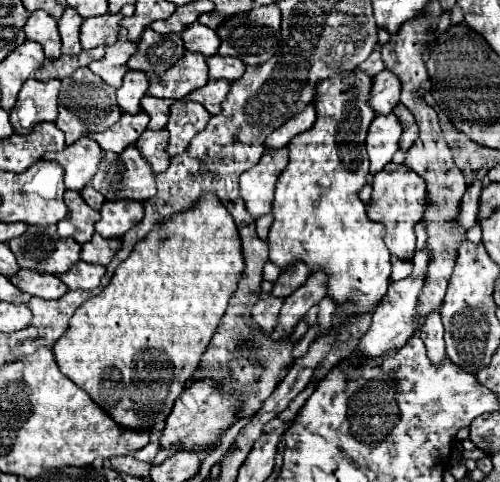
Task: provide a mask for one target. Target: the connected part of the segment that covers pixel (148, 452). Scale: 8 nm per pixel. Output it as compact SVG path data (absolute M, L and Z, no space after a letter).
M152 429L152 431L150 431L150 443L148 443L144 449L136 451L134 457L136 457L138 461L152 461L154 455L158 453L158 449L160 449L158 439L160 439L160 429Z

